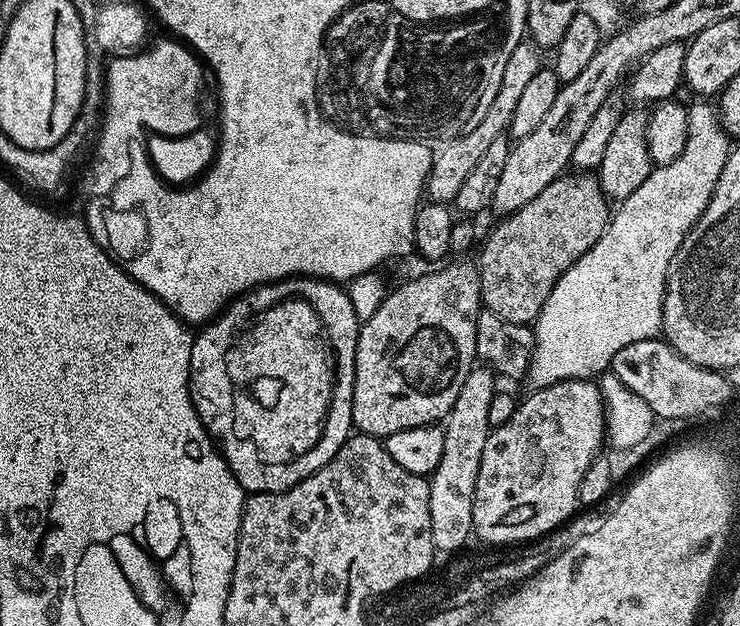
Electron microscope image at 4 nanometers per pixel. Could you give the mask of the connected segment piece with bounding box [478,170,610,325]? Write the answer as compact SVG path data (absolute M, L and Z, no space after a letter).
M579 170L571 174L558 177L542 190L542 194L538 194L538 198L530 198L524 208L505 215L501 219L504 221L484 240L484 249L478 259L480 299L487 311L498 314L498 318L506 322L531 325L546 298L550 298L550 290L554 290L558 278L562 278L562 274L566 274L566 270L570 270L570 266L574 266L574 262L578 262L578 258L582 258L582 254L586 254L608 228L610 201L600 189L599 179Z

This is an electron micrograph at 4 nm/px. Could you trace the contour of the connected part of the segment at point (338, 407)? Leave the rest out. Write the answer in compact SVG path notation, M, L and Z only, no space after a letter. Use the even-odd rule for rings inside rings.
M293 276L287 280L276 280L272 284L261 284L259 288L249 288L243 296L237 296L225 307L215 320L208 321L195 333L190 354L191 372L188 373L188 389L192 391L192 405L205 430L212 437L228 468L236 475L245 493L284 492L300 480L314 474L346 443L352 426L352 391L356 373L356 339L360 333L361 321L356 319L354 306L347 291L339 283Z

